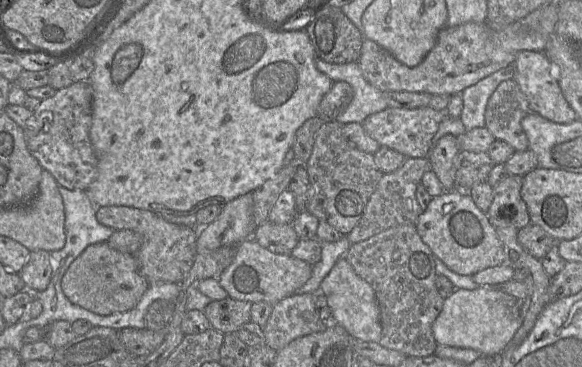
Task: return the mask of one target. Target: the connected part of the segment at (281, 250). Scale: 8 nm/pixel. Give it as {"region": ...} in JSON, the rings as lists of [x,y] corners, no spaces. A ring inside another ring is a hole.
{"region":[[[270,221],[256,227],[250,239],[254,239],[262,247],[280,255],[291,255],[299,242],[292,224],[278,225]]]}

